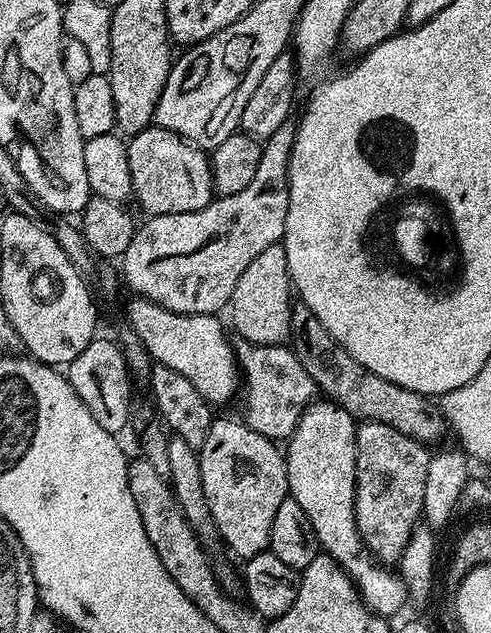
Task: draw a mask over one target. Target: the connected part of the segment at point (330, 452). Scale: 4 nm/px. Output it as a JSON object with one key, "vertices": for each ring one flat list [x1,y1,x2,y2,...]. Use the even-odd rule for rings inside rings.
{"vertices":[[312,401,307,408,303,410,303,416,299,418,299,424,291,438,286,440,285,443,285,458,287,460,287,489,290,498,297,501,297,505,301,505,301,509,305,509,305,517,309,517,309,525,313,525,313,533,317,537,320,548,326,554,329,554,335,558,341,565,341,569,348,575,349,578,355,583,355,588,359,591,360,597,363,599,363,604,366,605,370,611,375,612,376,615,384,617,392,617,403,607,403,602,408,602,409,596,407,593,407,587,399,578,398,574,390,566,384,565,371,554,363,545,363,538,361,533,357,529,357,521,355,520,355,474,357,473,357,449,355,448,355,429,357,426,357,420,353,418,349,413,345,413,345,409,341,409,336,403,330,401]]}

